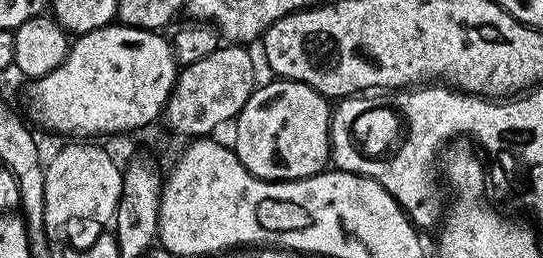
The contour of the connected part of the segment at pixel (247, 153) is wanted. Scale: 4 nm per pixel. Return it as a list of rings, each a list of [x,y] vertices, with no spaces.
[[[270,79],[267,85],[259,84],[255,88],[248,103],[244,103],[244,107],[239,111],[232,125],[234,128],[232,148],[243,167],[262,181],[295,181],[301,177],[311,177],[323,172],[331,160],[331,120],[331,102],[312,87],[299,81]]]

